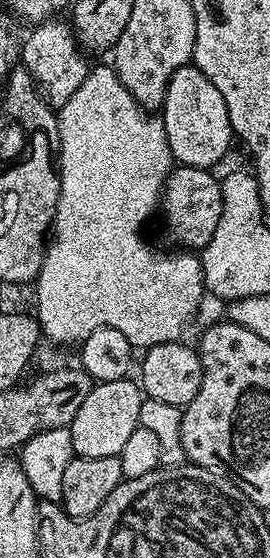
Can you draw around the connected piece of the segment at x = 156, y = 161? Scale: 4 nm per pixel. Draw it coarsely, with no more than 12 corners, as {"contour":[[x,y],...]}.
{"contour":[[95,65],[57,114],[41,335],[179,341],[202,259],[142,229],[161,117]]}

